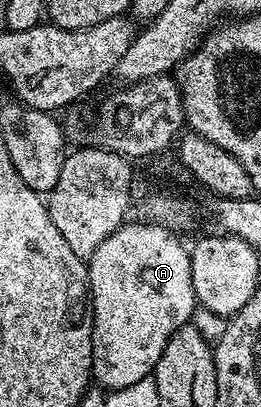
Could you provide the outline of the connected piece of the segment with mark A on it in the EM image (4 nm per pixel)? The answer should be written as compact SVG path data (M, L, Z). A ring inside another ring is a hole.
M125 222L121 224L118 231L110 234L110 238L106 238L106 242L102 242L102 246L98 246L94 250L92 256L87 257L88 266L88 286L90 289L90 307L92 309L92 374L97 385L103 386L108 390L117 390L126 386L132 386L139 379L153 375L156 370L158 358L162 356L162 350L166 348L166 342L170 342L170 338L181 328L183 324L189 323L193 319L194 313L197 311L198 303L196 301L194 286L191 282L191 258L189 249L179 244L177 233L169 232L167 228L158 226L157 224L149 224L147 222L139 222L140 224L131 224Z

